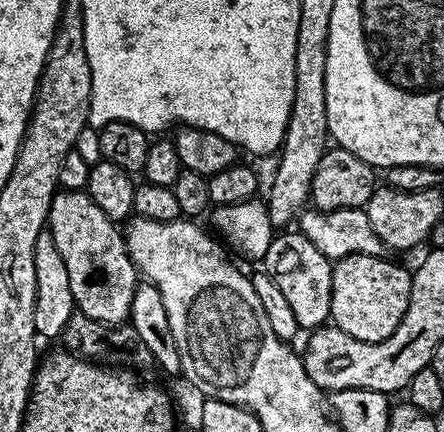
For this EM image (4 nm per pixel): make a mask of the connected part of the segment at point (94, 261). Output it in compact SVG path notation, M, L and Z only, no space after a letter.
M59 190L52 197L48 230L52 241L56 241L56 249L60 249L60 257L64 257L64 266L68 269L68 282L72 284L72 297L77 310L88 317L107 325L122 325L129 320L132 309L132 293L140 281L140 272L130 260L126 251L126 241L121 230L116 228L115 220L108 217L92 201L85 190Z

